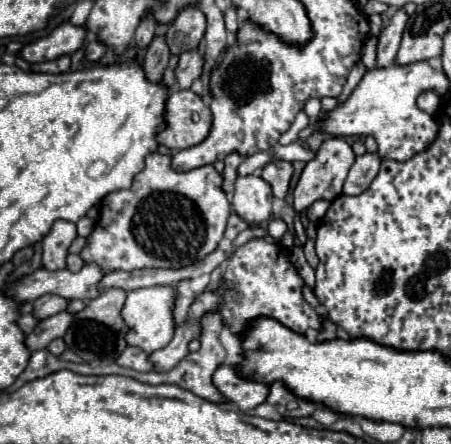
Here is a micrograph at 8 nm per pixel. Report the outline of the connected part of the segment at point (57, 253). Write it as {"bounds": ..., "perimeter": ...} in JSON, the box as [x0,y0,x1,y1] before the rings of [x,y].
{"bounds":[42,221,78,271],"perimeter":[[[56,221],[42,241],[42,265],[48,271],[66,269],[68,247],[78,237],[76,225],[70,221]]]}

